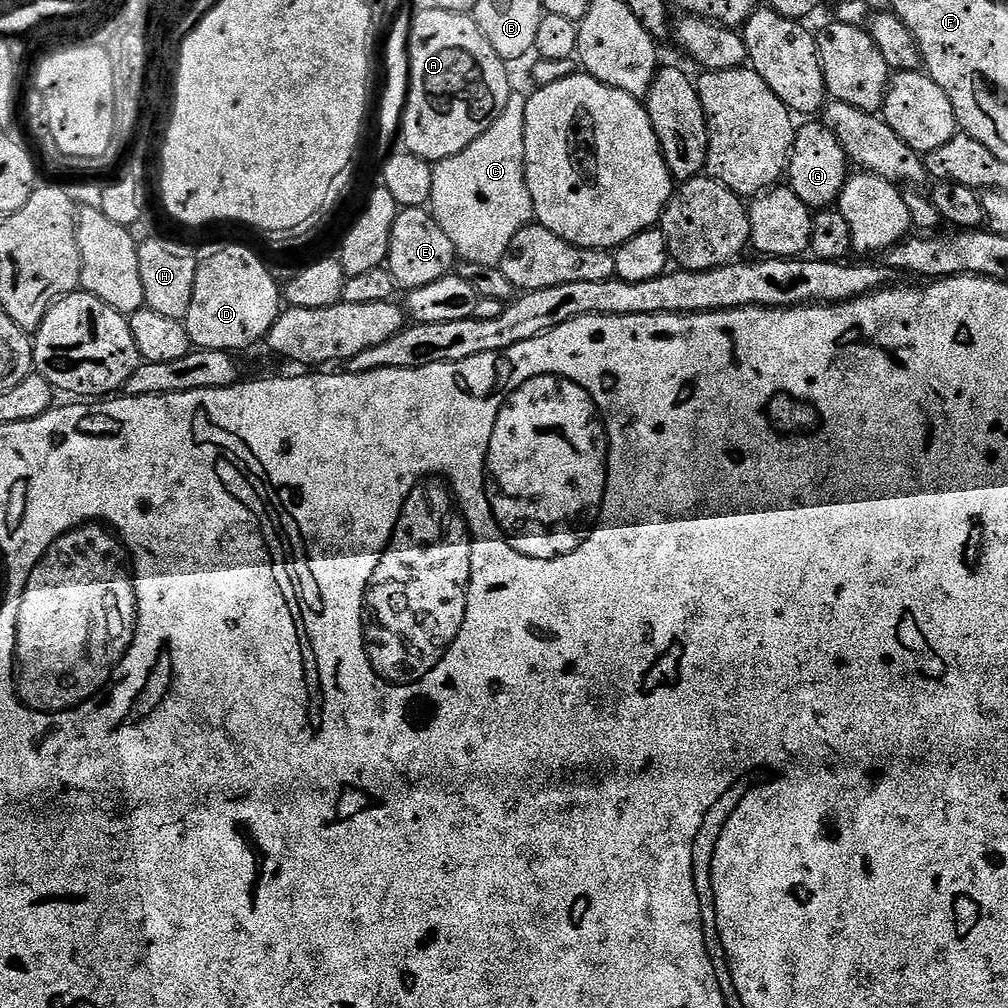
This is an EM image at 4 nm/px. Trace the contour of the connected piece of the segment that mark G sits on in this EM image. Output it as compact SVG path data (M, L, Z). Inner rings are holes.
M801 123L796 130L796 141L792 147L792 157L788 163L788 170L786 173L787 187L792 188L794 194L798 194L798 198L802 198L802 202L806 202L808 208L823 210L833 207L833 205L839 201L842 190L844 189L844 183L848 181L849 175L850 161L847 154L842 150L838 138L834 138L834 134L830 134L830 130L824 127L823 123Z

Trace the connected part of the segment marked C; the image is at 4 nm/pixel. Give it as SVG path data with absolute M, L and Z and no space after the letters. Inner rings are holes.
M514 94L486 134L466 146L462 154L439 161L433 167L430 211L465 264L499 265L510 246L510 238L533 223L532 199L524 173L525 122L524 100Z

